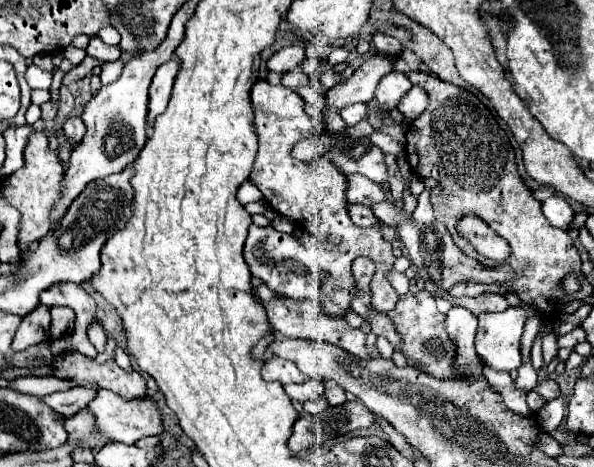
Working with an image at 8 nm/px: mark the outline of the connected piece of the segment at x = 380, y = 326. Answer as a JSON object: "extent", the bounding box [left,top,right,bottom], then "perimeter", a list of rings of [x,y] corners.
{"extent":[368,312,402,350],"perimeter":[[[372,312],[372,316],[368,318],[368,322],[372,324],[372,332],[374,332],[374,334],[388,338],[388,342],[390,342],[396,350],[402,350],[402,338],[398,338],[398,332],[394,330],[394,324],[390,322],[390,318],[388,318],[386,314]]]}

